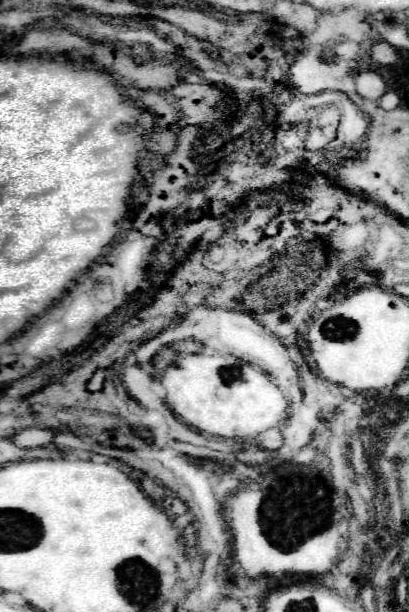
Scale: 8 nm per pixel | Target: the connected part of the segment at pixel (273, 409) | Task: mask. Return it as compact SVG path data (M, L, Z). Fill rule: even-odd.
M185 355L181 361L175 361L171 367L165 369L163 387L167 389L167 405L173 413L177 413L183 423L197 427L201 433L223 437L223 439L249 439L259 435L265 429L277 427L285 419L285 397L277 385L271 383L269 375L251 363L239 361L231 355Z

